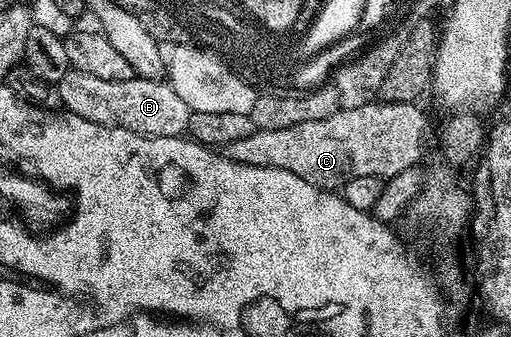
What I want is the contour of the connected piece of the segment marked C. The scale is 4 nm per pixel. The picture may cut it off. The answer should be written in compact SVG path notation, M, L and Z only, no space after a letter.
M382 100L373 104L340 109L332 118L320 118L320 122L300 122L300 126L288 126L284 130L257 129L248 138L226 145L224 154L229 160L235 160L248 166L272 166L276 170L288 170L304 178L320 190L338 190L352 178L367 174L376 174L383 182L402 170L417 165L426 152L426 131L430 124L417 103L388 102Z

